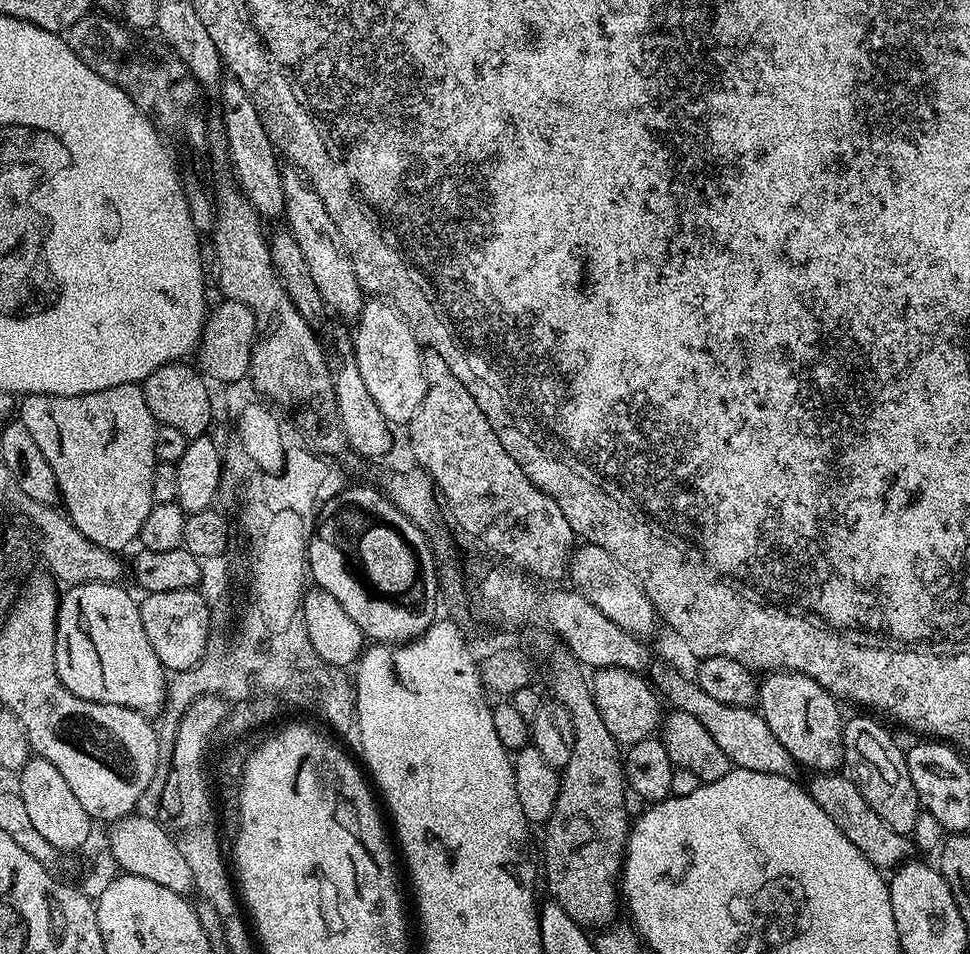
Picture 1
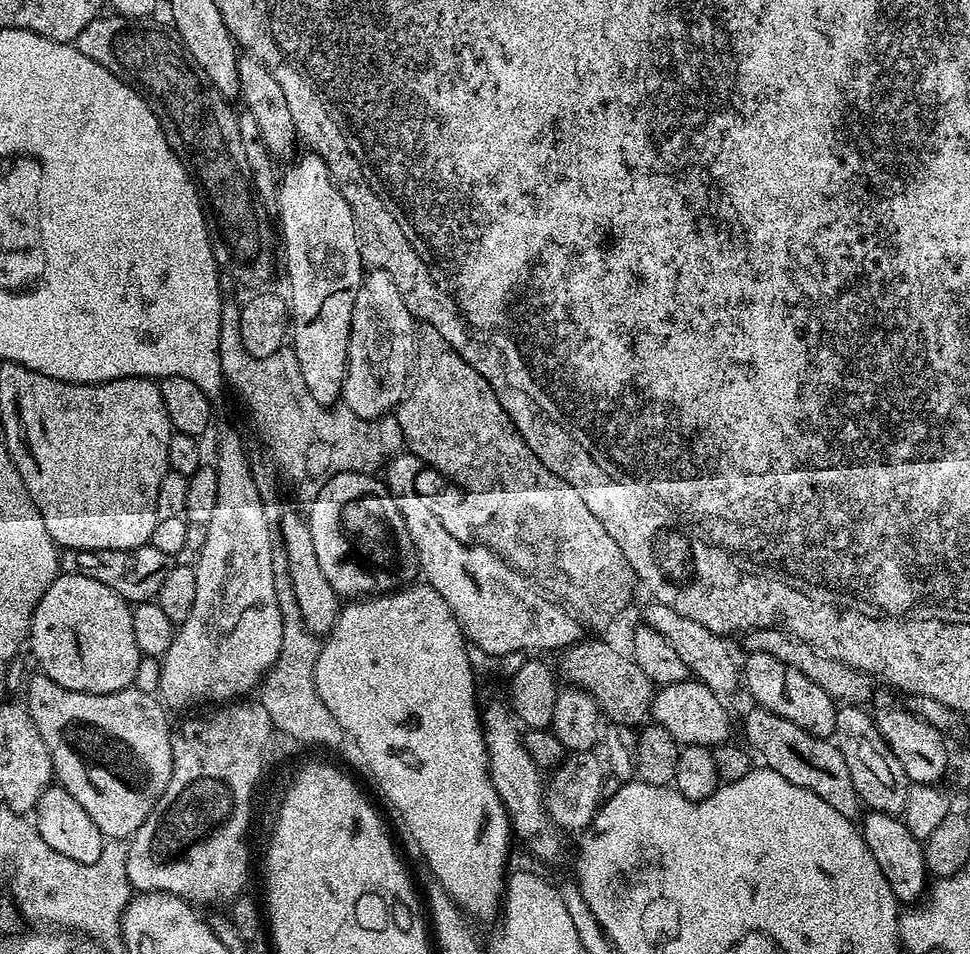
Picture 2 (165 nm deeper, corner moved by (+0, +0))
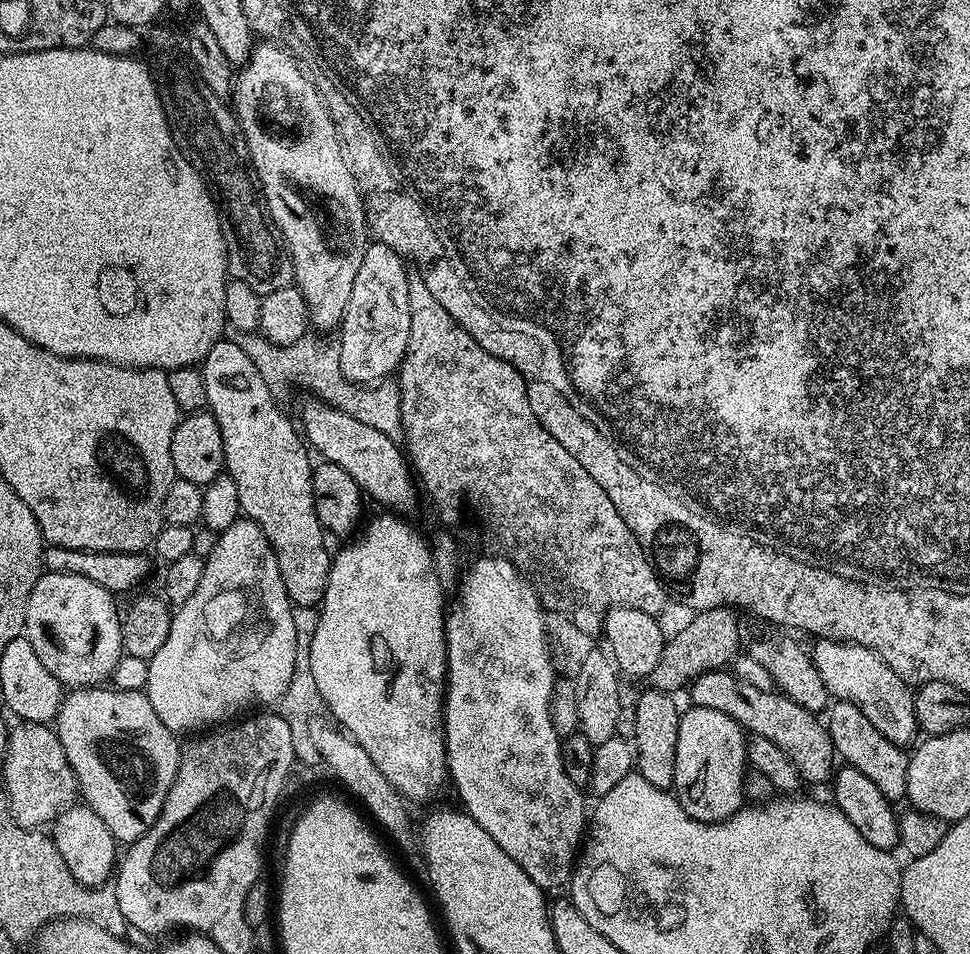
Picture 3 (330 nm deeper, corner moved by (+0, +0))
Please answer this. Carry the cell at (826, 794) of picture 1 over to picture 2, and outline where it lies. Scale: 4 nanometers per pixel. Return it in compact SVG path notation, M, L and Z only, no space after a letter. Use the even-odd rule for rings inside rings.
M752 706L745 714L744 736L755 755L764 759L761 760L763 767L782 774L786 782L794 782L794 786L802 786L802 790L818 794L826 806L849 822L855 821L856 815L861 815L860 795L858 790L854 790L850 766L846 766L846 758L831 739L810 734L802 730L802 726L794 726L794 722L759 706Z

